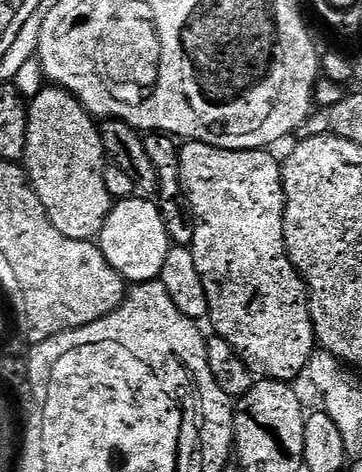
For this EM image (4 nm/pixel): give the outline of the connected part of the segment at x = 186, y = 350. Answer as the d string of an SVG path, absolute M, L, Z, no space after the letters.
M159 279L147 283L137 283L125 295L120 307L115 308L106 318L98 318L95 326L87 328L70 328L63 336L54 336L50 341L50 351L61 356L68 352L76 352L76 348L84 348L84 340L137 340L142 346L159 346L162 340L170 340L172 355L184 366L189 368L207 368L207 337L199 329L199 323L190 319L174 305L170 294L166 294L166 286Z

